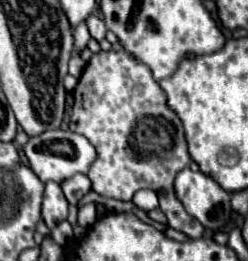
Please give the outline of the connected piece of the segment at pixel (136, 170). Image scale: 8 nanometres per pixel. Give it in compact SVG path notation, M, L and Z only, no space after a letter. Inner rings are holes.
M98 51L92 55L92 59L86 63L80 81L74 89L74 109L70 115L70 131L84 135L98 151L98 159L92 163L88 177L92 181L92 189L102 197L122 199L130 201L132 195L140 189L152 189L160 197L160 209L164 211L168 225L172 229L178 229L186 233L192 239L202 237L204 227L200 221L194 221L184 209L184 205L178 201L174 193L174 177L186 169L192 161L186 145L186 135L182 129L180 117L166 105L166 93L162 93L162 87L156 85L150 69L136 61L126 51Z

